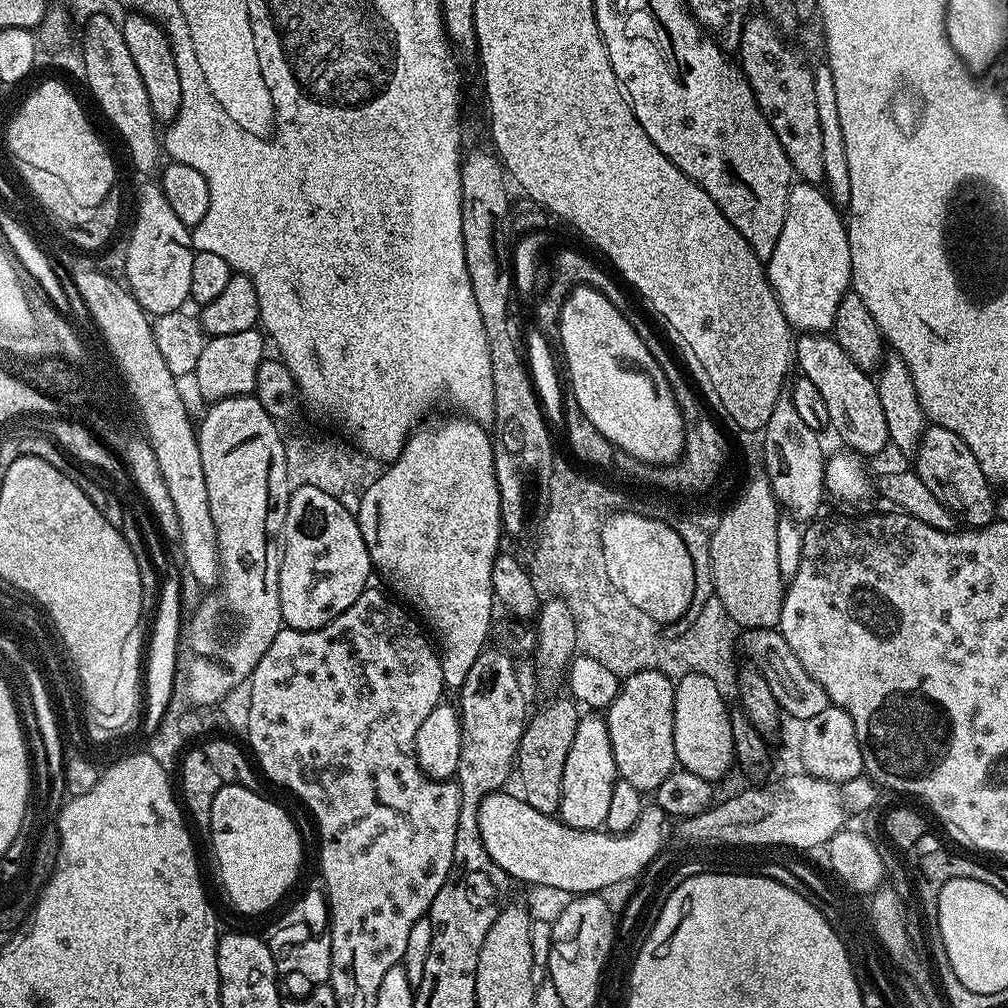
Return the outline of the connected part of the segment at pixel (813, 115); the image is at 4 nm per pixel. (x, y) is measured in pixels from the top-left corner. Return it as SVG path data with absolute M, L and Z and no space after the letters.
M763 14L749 15L744 22L740 47L738 49L738 67L747 78L752 88L754 98L774 134L778 134L778 142L782 142L782 150L786 150L786 158L790 162L793 173L803 183L819 185L824 178L822 160L821 127L818 126L817 103L814 102L814 78L813 69L804 61L804 56L796 48L791 48L784 40L779 28Z

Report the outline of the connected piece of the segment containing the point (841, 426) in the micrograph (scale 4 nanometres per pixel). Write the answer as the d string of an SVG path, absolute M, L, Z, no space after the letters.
M804 334L795 341L794 344L794 360L798 365L799 371L806 378L810 378L810 382L814 382L814 386L818 386L822 398L826 402L826 414L831 431L836 431L840 435L840 440L845 449L858 452L865 458L876 456L885 447L889 447L890 441L888 431L886 430L886 414L882 410L882 401L878 398L878 390L876 389L875 379L869 373L863 372L861 368L854 363L846 350L842 350L842 346L828 334Z

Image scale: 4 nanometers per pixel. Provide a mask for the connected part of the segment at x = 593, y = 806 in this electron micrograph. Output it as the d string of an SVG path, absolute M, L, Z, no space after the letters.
M588 710L581 715L578 730L574 730L574 742L566 757L566 770L562 774L562 798L559 819L572 828L599 829L610 807L610 794L614 794L614 782L618 779L614 750L610 746L608 721L599 711Z

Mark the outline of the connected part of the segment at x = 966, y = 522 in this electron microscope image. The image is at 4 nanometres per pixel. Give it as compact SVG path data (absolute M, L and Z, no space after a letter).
M935 426L925 427L920 444L914 453L914 471L922 482L946 506L955 514L957 521L969 529L985 528L987 524L993 523L998 516L998 500L994 495L993 485L982 474L982 466L978 466L978 458L970 454L970 446L954 434L954 430L937 428Z

